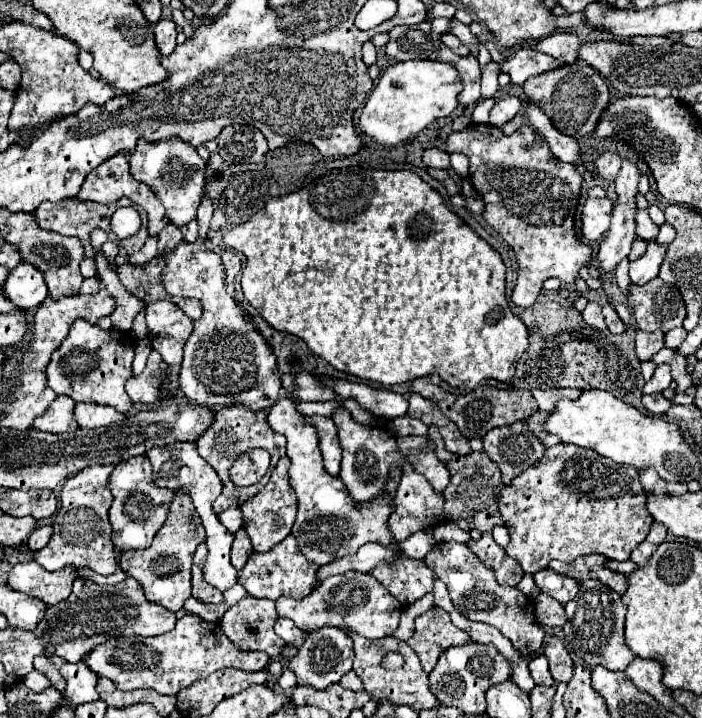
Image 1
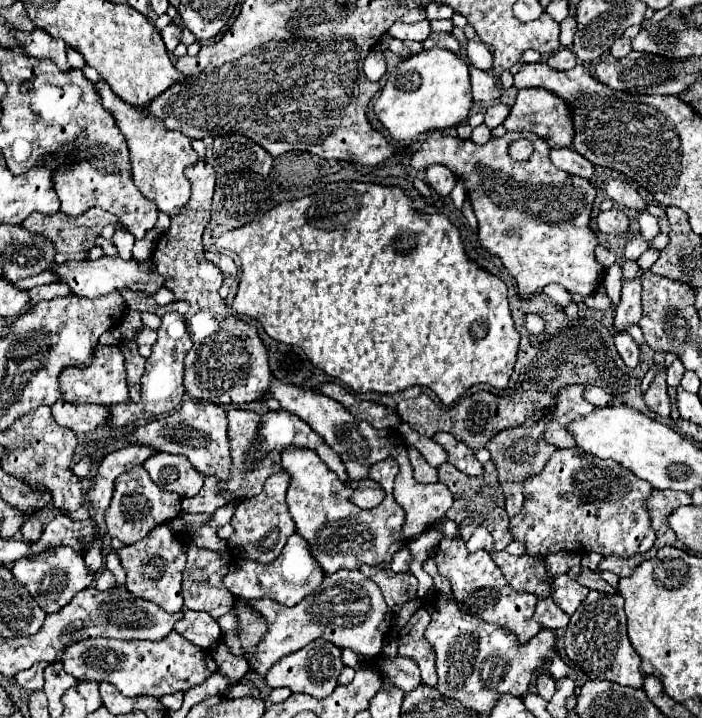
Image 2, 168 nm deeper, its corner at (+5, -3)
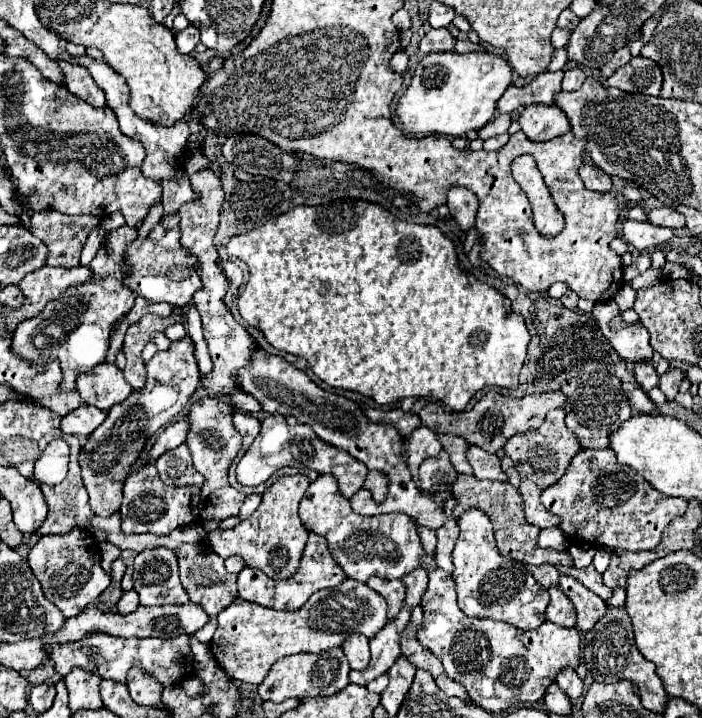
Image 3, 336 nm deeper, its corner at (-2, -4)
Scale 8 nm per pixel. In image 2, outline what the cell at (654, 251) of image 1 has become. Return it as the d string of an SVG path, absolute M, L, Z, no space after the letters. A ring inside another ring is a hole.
M639 269L633 279L623 281L621 303L615 313L615 327L619 327L619 331L627 329L631 323L639 323L641 319L641 275L643 269Z

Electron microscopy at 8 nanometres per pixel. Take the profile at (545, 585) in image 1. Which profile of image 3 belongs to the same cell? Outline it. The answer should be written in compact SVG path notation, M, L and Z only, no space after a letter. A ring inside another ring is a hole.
M560 576L560 588L576 606L576 612L578 612L576 628L582 632L592 630L594 624L606 612L606 604L602 602L602 598L594 596L584 584L578 584L578 580L574 580L572 576Z

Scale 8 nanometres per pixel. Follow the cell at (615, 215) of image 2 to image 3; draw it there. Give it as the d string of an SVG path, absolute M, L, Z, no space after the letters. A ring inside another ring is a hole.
M624 220L622 222L622 238L640 252L652 252L656 248L666 248L674 232L670 228L658 228L646 222Z

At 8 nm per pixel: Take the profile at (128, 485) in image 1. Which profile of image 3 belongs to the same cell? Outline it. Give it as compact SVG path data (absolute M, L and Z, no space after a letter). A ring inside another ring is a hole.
M148 462L136 470L130 472L126 484L124 484L124 500L120 508L122 516L122 532L126 534L170 534L176 528L196 524L200 518L200 488L196 486L184 486L184 488L174 488L166 486L154 462Z

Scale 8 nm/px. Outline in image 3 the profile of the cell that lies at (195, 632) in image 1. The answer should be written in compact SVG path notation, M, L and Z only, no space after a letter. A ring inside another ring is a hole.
M92 632L86 634L82 640L56 644L48 650L48 654L60 678L64 678L72 668L84 668L88 672L100 674L102 678L126 682L126 672L132 666L140 666L152 676L156 676L162 686L172 686L178 680L192 676L194 672L194 658L188 646L188 636L176 636L166 640L166 638L118 638L102 632Z

